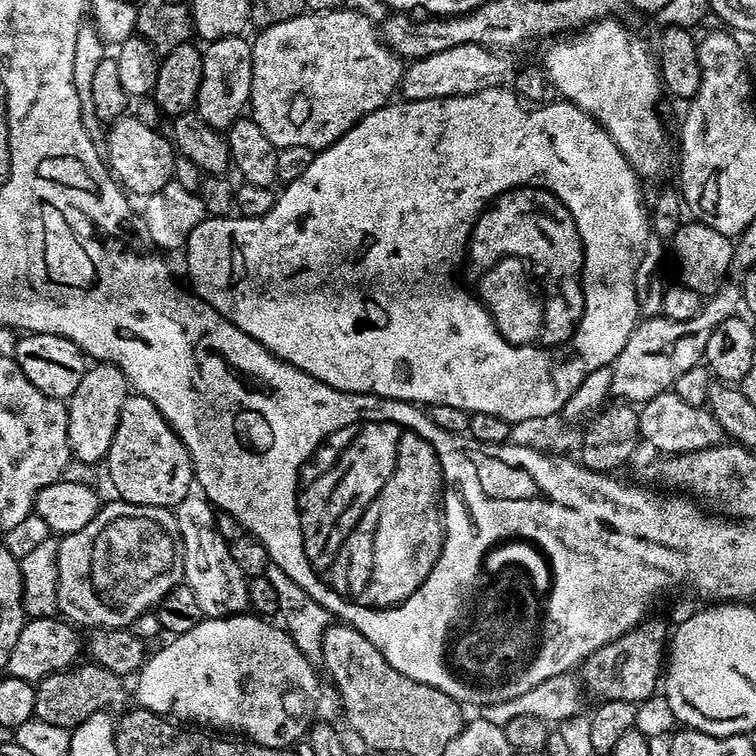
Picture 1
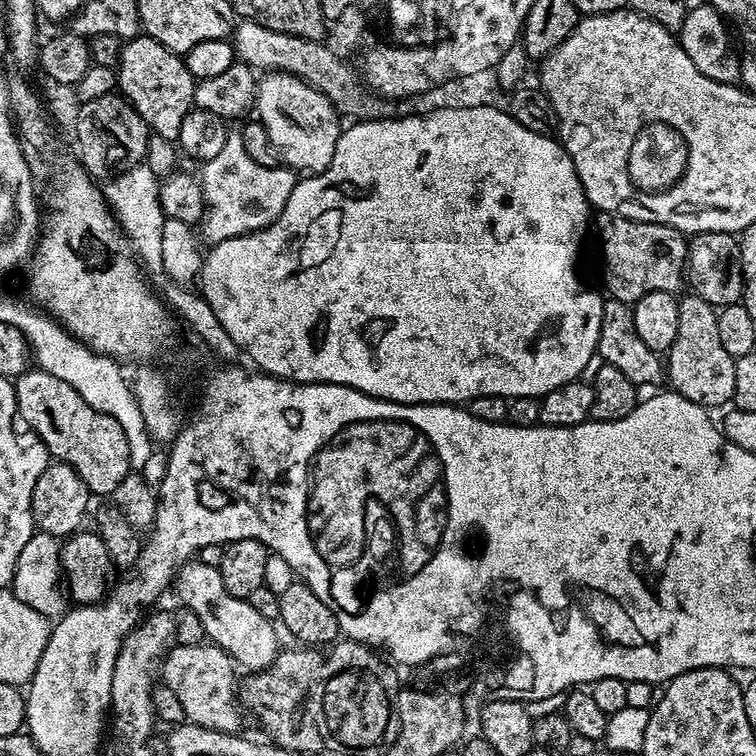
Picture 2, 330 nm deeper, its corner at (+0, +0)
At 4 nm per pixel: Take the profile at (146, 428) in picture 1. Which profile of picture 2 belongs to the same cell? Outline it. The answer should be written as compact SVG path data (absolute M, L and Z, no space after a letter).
M26 371L15 377L14 387L19 419L32 427L29 429L46 446L49 457L70 465L82 482L86 482L93 497L111 497L119 483L133 471L130 442L126 442L122 426L118 426L110 414L102 414L94 410L94 406L86 406L82 394L78 394L74 386L54 378L54 374L49 372Z

